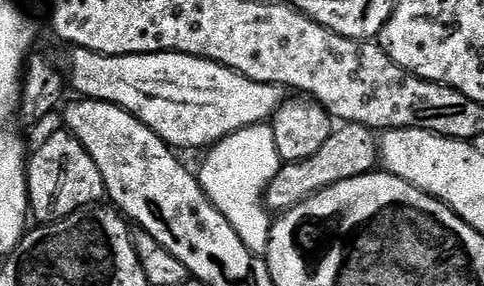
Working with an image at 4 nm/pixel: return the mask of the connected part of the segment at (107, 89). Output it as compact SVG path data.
M71 47L69 51L68 84L78 91L79 97L87 100L103 100L128 110L175 150L209 149L236 130L273 121L284 103L282 97L284 92L279 85L261 84L240 74L234 68L226 68L215 60L205 60L202 56L189 56L183 52L145 52L135 56L106 56L103 52L76 47Z

